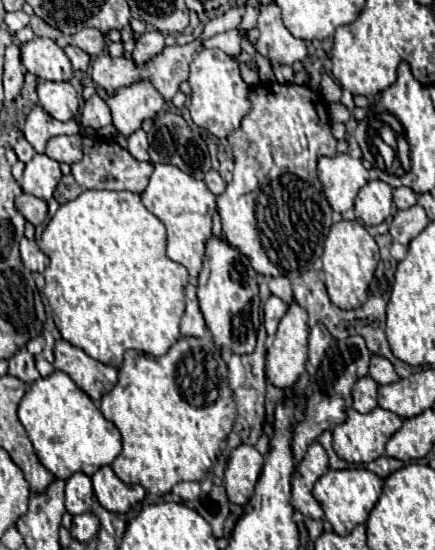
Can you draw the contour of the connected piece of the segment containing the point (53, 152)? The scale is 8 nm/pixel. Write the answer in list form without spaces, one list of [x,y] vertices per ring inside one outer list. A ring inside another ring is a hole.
[[[80,135],[52,137],[46,145],[46,155],[58,163],[74,165],[82,159],[82,137]]]

